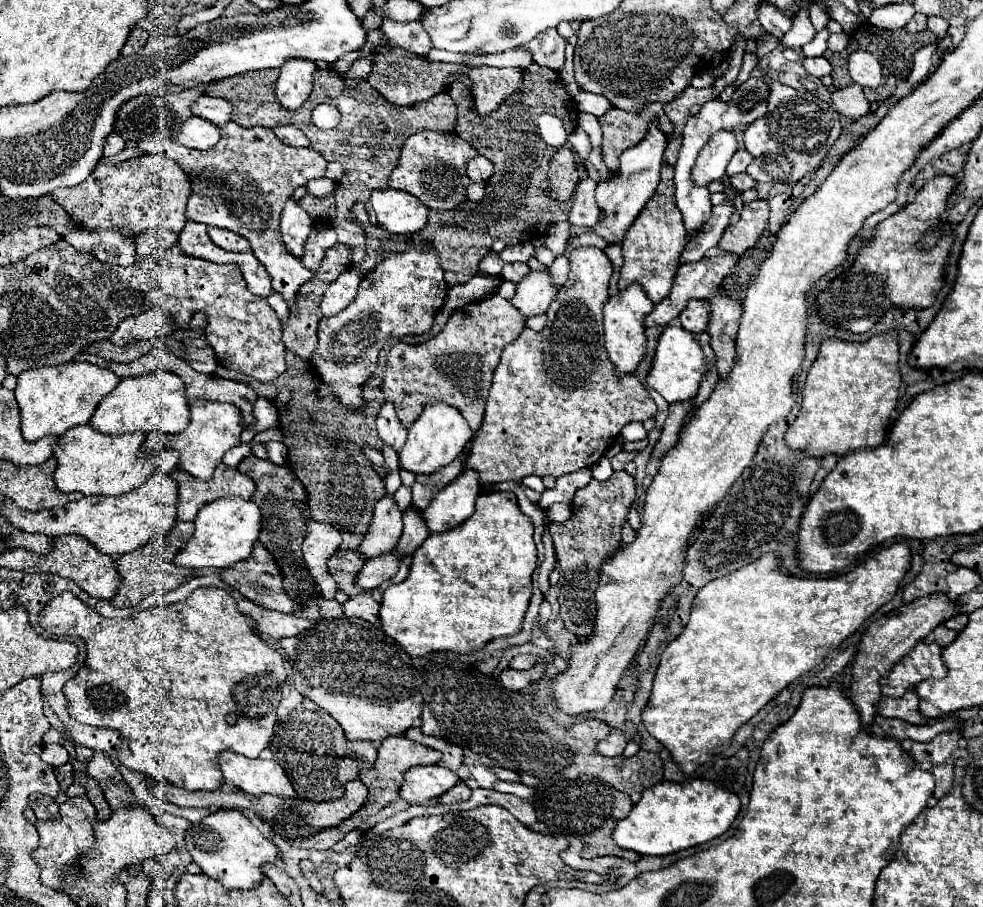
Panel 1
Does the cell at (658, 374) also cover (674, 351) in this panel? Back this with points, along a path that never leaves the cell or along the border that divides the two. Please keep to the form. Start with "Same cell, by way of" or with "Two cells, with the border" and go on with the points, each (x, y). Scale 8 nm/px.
Same cell, by way of (677, 366)

